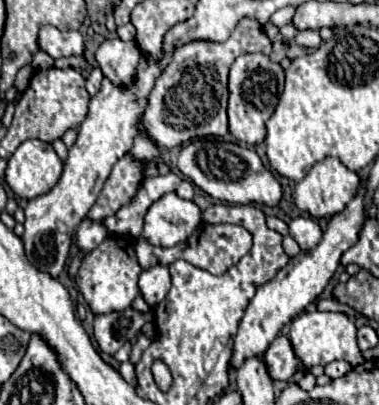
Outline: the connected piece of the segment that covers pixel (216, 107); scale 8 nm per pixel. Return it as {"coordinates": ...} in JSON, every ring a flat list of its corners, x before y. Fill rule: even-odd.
{"coordinates":[[243,19,243,23,239,23,235,27,235,31,231,33,231,37,225,43,209,43,209,41,191,41,187,45,181,45,173,51,173,59,167,65,167,69,161,73,161,77,157,79,151,95,149,95,149,103,143,115,143,131,145,135,157,143,159,147,177,147,193,137,207,137,207,135,227,135,227,75,229,75,229,67,231,63,245,53,251,51,259,51,263,55,271,53,271,41,269,37,263,33,261,23,255,19],[195,97,201,99,201,105,195,105]]}

